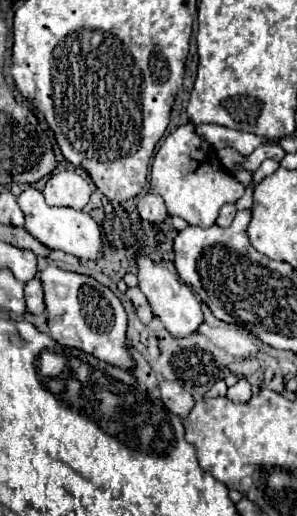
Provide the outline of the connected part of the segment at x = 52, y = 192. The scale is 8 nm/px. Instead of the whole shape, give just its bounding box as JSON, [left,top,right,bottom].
[42,170,92,210]

